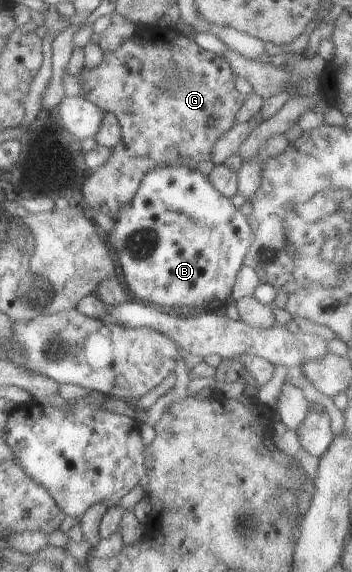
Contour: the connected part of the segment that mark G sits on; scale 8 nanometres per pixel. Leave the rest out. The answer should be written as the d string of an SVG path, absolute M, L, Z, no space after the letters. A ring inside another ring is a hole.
M143 25L118 48L104 49L102 62L96 69L81 68L76 77L82 93L96 106L114 115L121 135L120 141L110 149L109 159L92 171L78 191L80 205L116 220L119 210L134 197L142 179L150 171L167 164L196 170L198 163L211 161L212 147L230 130L235 114L245 100L244 95L234 88L236 77L221 59L224 53L229 52L233 51L218 40L211 30L198 32L193 38L186 39L167 27ZM128 59L137 59L138 69L126 69Z

